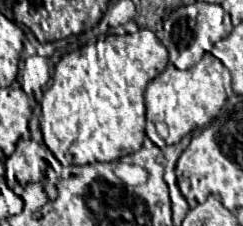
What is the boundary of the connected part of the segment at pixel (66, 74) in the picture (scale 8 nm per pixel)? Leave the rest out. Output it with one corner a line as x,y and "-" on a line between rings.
139,29
133,35
107,35
94,45
86,45
63,55
55,65
53,85
43,93
41,99
42,113
39,121
46,146
52,153
54,148
56,152
61,149
73,165
111,163
139,151
146,137
145,87
155,75
159,75
159,71
167,67
167,63
167,49
149,29

